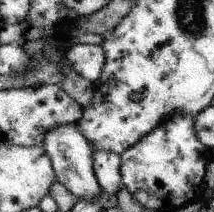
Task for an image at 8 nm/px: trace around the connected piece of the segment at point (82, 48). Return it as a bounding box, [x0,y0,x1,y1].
[66,44,105,83]

